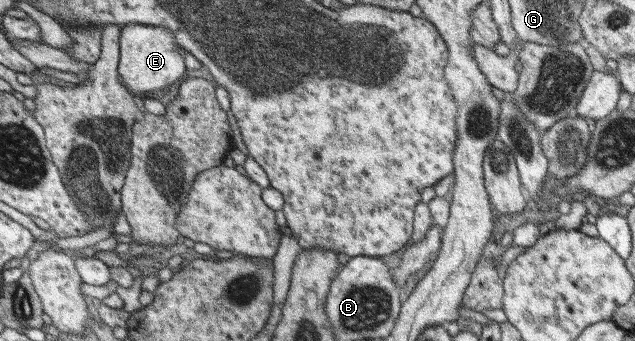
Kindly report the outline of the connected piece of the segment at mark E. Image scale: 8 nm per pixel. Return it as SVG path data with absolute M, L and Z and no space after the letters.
M127 24L120 26L120 61L116 71L128 91L142 97L144 93L163 89L183 75L184 55L180 52L173 31L157 26Z

